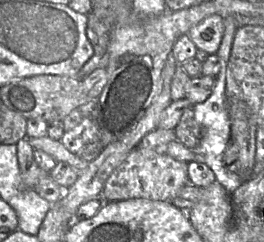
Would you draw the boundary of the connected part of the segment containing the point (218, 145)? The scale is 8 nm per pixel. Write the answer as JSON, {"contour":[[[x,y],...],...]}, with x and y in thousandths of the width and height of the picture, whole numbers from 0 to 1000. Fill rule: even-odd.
{"contour":[[[864,66],[848,74],[848,103],[845,157],[822,211],[837,281],[818,318],[811,368],[773,421],[727,438],[739,492],[758,512],[765,558],[758,591],[727,616],[727,624],[739,636],[739,665],[780,678],[811,711],[818,744],[864,789],[864,798],[879,802],[924,748],[913,719],[871,702],[845,669],[845,632],[875,574],[871,483],[860,455],[852,393],[856,293],[898,99],[879,70]]]}

